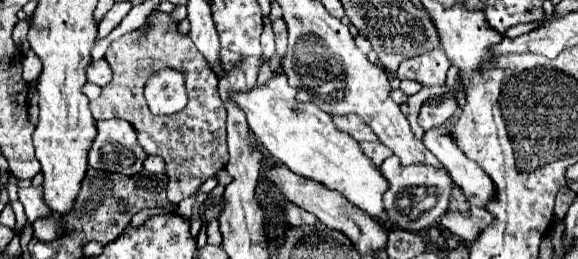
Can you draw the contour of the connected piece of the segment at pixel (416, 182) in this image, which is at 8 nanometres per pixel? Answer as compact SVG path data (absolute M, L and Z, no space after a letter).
M389 156L381 164L381 174L385 174L389 182L389 190L385 192L385 214L393 226L407 232L423 232L423 228L437 226L437 218L447 210L447 200L451 192L451 178L433 166L401 166L397 156Z

